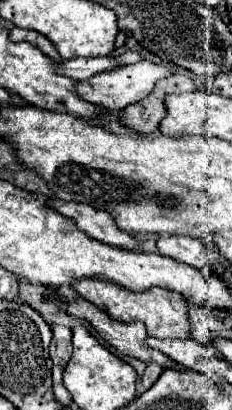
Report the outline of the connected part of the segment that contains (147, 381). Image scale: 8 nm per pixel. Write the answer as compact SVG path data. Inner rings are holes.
M149 363L147 369L145 369L145 373L143 373L143 377L141 377L141 379L143 379L143 387L149 389L149 387L159 379L161 371L163 371L161 365L157 365L157 363Z

